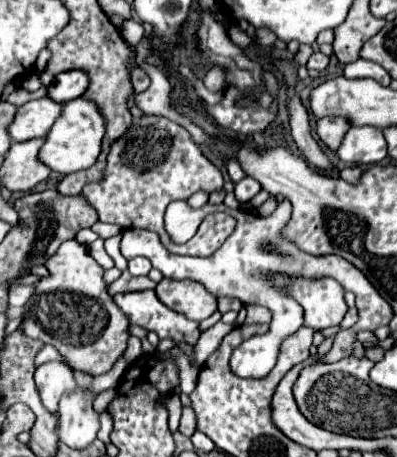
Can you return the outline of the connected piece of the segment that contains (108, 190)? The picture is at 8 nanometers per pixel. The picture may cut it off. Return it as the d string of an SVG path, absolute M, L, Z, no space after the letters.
M143 114L141 118L133 118L127 132L111 144L103 178L99 182L85 184L81 196L97 210L101 222L111 222L121 228L153 230L171 254L209 256L235 230L235 218L227 214L211 214L203 220L197 234L189 242L173 244L163 228L163 214L165 208L177 198L189 198L199 190L211 194L221 188L223 176L219 168L203 156L201 148L183 126L163 116Z

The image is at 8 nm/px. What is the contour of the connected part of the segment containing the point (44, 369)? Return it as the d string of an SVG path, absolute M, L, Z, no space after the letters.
M53 360L37 366L35 370L35 384L41 394L43 406L57 414L57 402L65 390L73 390L75 376L71 366L67 366L63 360Z

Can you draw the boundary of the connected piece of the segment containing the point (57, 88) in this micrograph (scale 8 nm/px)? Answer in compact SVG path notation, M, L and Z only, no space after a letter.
M81 70L61 72L55 76L51 86L47 88L47 98L59 104L65 104L67 100L79 98L85 92L85 86L89 86L89 80L85 78L85 74L81 74Z

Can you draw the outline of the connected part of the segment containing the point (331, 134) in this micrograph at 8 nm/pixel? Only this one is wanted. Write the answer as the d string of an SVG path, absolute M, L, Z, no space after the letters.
M321 118L321 120L317 120L317 136L331 150L337 150L337 144L341 144L341 138L345 136L345 130L349 130L349 128L351 126L345 122L345 118Z

